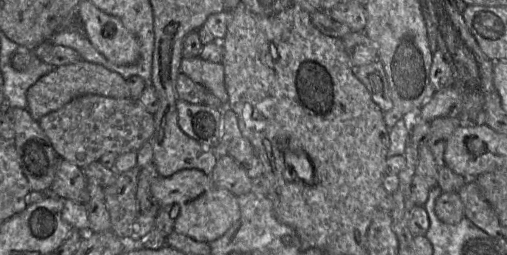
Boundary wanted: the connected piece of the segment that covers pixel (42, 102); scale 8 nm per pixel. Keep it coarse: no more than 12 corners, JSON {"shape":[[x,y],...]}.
{"shape":[[81,59],[27,90],[35,121],[86,94],[130,98],[127,81]]}

